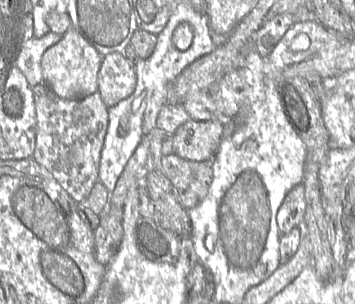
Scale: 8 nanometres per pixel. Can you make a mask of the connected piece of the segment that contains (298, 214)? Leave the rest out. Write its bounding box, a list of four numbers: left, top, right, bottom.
[276,184,305,234]

